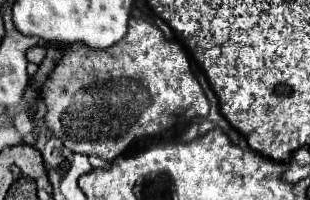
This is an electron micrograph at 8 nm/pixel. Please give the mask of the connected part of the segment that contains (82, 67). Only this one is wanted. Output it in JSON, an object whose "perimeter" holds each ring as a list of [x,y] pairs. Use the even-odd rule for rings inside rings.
{"perimeter":[[[138,17],[128,21],[128,35],[108,49],[94,49],[84,43],[68,45],[62,61],[48,75],[42,97],[46,103],[44,119],[48,129],[74,153],[98,155],[106,161],[120,157],[134,141],[174,127],[182,117],[198,119],[208,115],[208,99],[192,75],[190,59],[182,43],[168,41],[156,25]]]}

